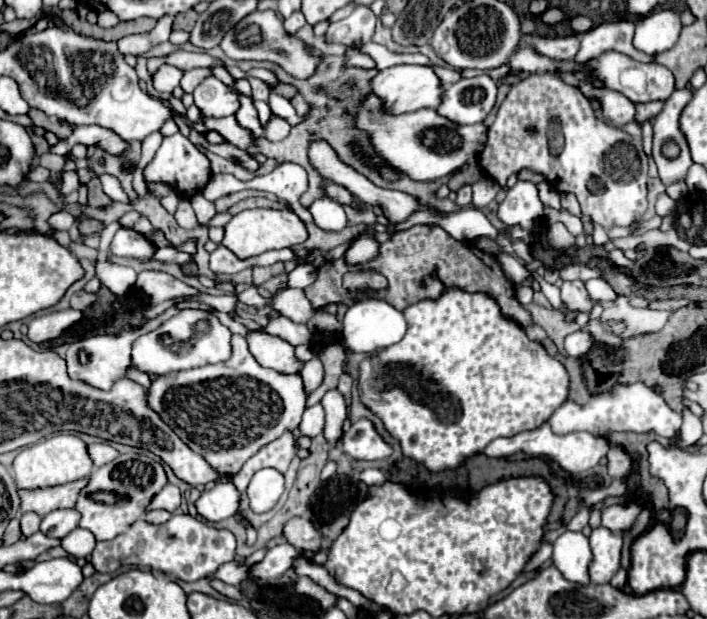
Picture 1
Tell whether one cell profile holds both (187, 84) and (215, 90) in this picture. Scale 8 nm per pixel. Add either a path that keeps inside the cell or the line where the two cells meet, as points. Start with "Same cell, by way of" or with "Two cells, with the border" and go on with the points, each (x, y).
Two cells, with the border (193, 94), (193, 92), (196, 90), (196, 87), (198, 87), (198, 85), (200, 85), (200, 83), (202, 83), (204, 79), (213, 76)

